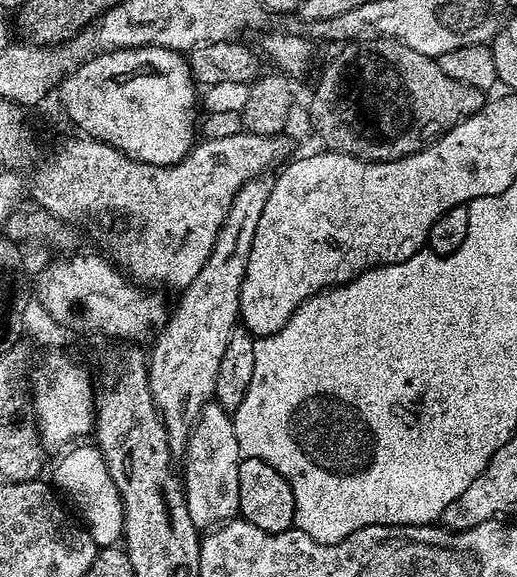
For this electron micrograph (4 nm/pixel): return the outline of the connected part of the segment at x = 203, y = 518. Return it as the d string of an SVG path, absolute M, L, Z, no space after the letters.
M215 401L209 402L197 417L183 454L185 506L198 530L214 528L238 516L240 512L238 467L242 459L230 412Z

